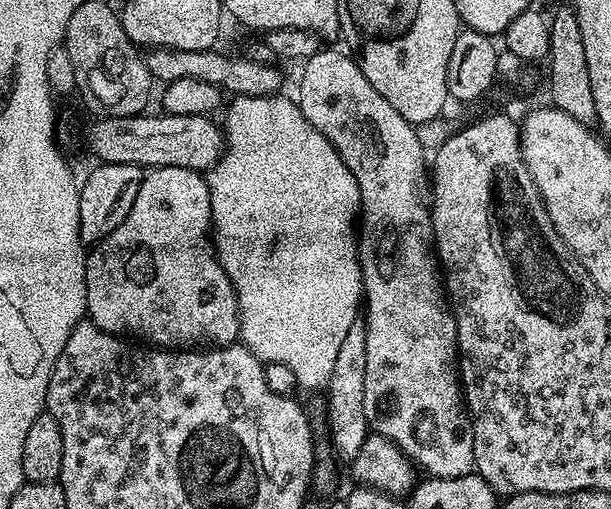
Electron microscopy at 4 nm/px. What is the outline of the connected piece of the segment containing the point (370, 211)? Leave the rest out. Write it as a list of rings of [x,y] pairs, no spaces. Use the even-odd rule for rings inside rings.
[[[321,50],[303,63],[296,100],[307,122],[330,140],[359,186],[358,253],[364,281],[366,420],[375,433],[393,442],[425,475],[433,478],[466,476],[474,470],[472,419],[466,409],[458,369],[456,317],[446,297],[432,241],[431,183],[426,151],[418,141],[413,123],[387,103],[366,79],[359,63],[349,53],[342,52]]]

